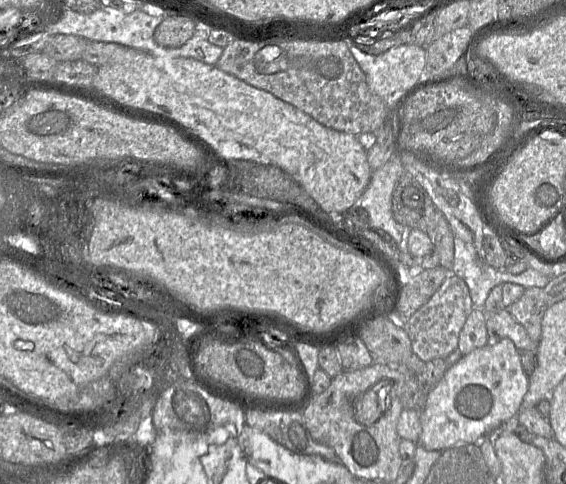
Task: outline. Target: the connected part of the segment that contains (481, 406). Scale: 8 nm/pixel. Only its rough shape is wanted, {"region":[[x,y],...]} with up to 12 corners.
{"region":[[508,338],[463,355],[428,394],[417,446],[483,439],[529,375]]}

